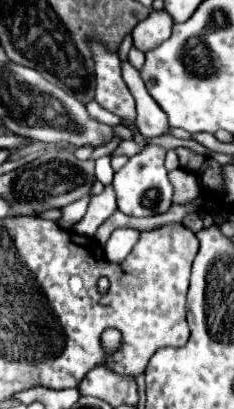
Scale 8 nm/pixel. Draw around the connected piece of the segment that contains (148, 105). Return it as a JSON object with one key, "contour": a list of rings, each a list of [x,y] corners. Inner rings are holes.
{"contour":[[[125,62],[121,66],[123,70],[123,80],[125,84],[129,86],[133,98],[135,98],[135,104],[137,104],[137,128],[143,136],[147,138],[153,138],[153,136],[161,136],[163,132],[167,132],[169,124],[167,124],[167,116],[165,112],[159,108],[159,104],[149,96],[149,92],[145,90],[145,84],[141,80],[141,76],[137,74],[137,70]]]}

